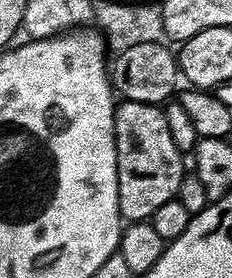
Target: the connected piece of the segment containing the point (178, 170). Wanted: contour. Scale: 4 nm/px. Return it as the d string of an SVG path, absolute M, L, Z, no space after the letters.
M126 99L116 104L113 132L117 146L117 196L125 221L152 220L155 209L177 197L187 167L181 164L183 152L171 141L167 117L158 104Z

